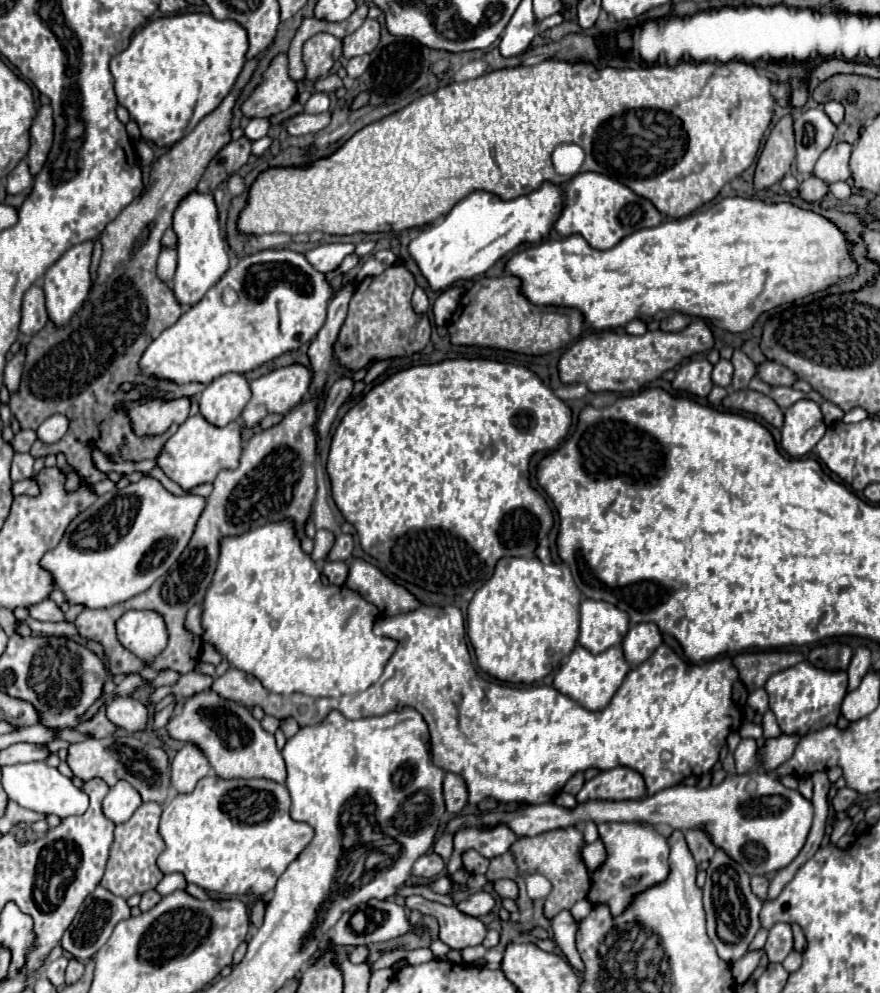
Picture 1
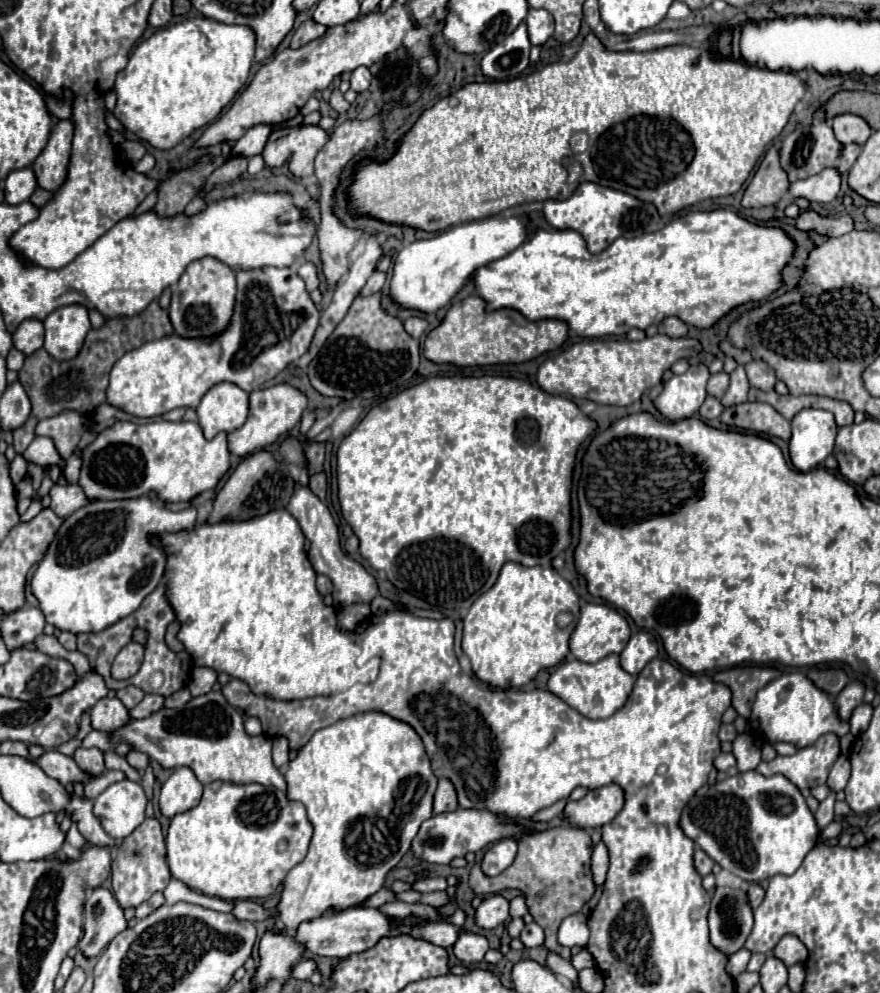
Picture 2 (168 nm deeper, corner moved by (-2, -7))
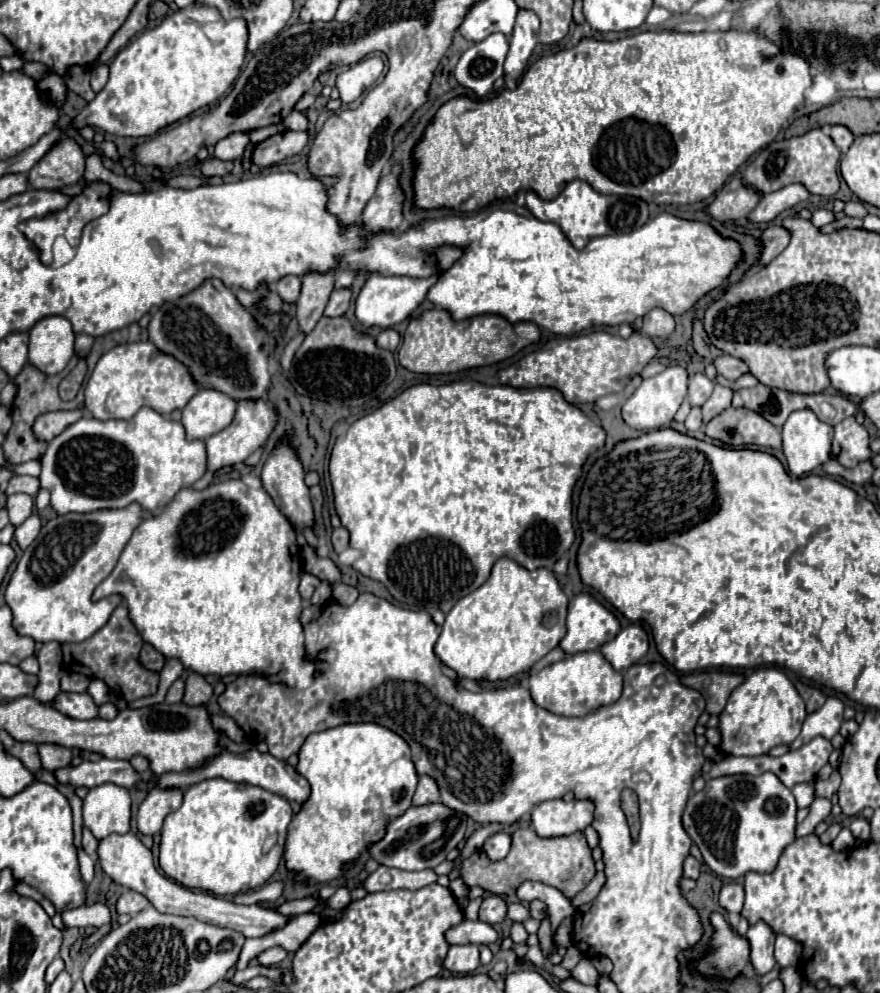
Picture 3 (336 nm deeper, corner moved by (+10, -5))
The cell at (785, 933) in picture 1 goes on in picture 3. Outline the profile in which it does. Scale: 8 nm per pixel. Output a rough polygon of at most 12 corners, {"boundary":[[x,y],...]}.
{"boundary":[[776,935],[774,957],[780,967],[798,965],[802,947]]}

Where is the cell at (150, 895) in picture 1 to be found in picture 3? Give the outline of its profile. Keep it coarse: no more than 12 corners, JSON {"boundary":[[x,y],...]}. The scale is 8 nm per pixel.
{"boundary":[[126,891],[116,911],[136,915],[150,903],[136,891]]}

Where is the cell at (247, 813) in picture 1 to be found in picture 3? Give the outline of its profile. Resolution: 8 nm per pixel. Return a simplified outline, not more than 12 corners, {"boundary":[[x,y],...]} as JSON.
{"boundary":[[226,779],[166,815],[160,869],[220,897],[276,871],[292,807]]}

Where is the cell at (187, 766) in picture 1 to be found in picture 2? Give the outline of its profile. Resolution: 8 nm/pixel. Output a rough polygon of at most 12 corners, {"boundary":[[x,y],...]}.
{"boundary":[[176,769],[160,791],[160,813],[172,819],[200,803],[202,783]]}

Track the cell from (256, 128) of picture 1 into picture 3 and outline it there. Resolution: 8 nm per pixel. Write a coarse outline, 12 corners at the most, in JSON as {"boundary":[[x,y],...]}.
{"boundary":[[232,133],[214,147],[222,161],[240,159],[250,145],[250,133]]}

